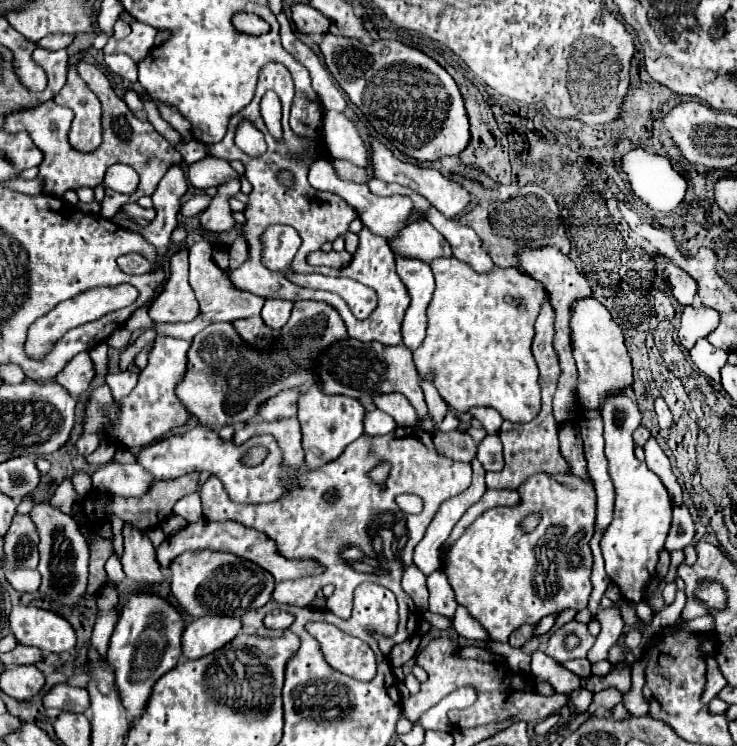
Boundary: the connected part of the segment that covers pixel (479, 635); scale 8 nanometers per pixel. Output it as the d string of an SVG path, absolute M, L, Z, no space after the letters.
M458 605L456 609L452 626L460 637L464 637L464 639L478 641L478 643L482 643L482 645L488 645L488 641L490 641L490 637L486 635L486 631L484 631L480 623L472 619L472 617L468 615L466 608L461 605Z

